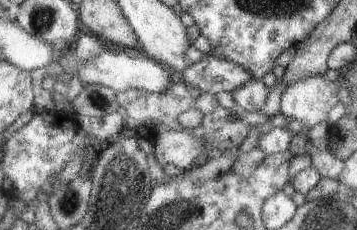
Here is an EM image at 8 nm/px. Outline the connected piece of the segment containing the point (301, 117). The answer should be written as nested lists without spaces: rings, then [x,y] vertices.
[[[323,75],[309,76],[290,85],[280,97],[281,113],[286,120],[296,120],[310,130],[327,119],[330,108],[339,102],[337,89],[341,84],[323,79]]]

